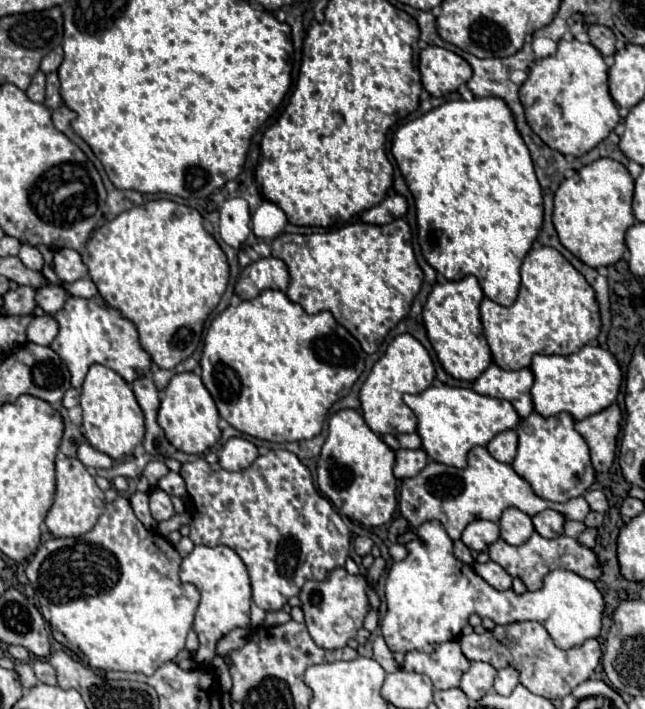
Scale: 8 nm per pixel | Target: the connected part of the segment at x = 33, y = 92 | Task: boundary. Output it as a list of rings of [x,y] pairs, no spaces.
[[[37,71],[31,79],[31,85],[27,87],[27,97],[35,103],[43,103],[45,99],[45,73],[43,71]]]

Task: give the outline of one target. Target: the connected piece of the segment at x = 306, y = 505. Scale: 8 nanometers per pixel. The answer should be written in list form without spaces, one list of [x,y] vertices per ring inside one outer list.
[[[279,449],[279,451],[269,451],[267,455],[259,455],[255,459],[255,463],[251,463],[251,467],[243,469],[243,471],[237,471],[237,473],[231,473],[231,471],[225,471],[221,469],[219,465],[209,465],[205,459],[197,459],[193,463],[183,463],[181,469],[179,469],[179,475],[185,479],[185,485],[187,485],[187,493],[193,497],[193,503],[195,503],[195,515],[193,515],[193,521],[191,521],[191,535],[189,539],[195,543],[195,545],[207,545],[207,547],[217,547],[217,545],[225,545],[225,547],[231,547],[239,557],[241,561],[247,565],[247,571],[249,571],[249,577],[251,577],[251,587],[253,587],[253,601],[265,609],[265,611],[277,611],[281,609],[289,597],[297,595],[301,585],[307,581],[307,579],[325,579],[327,573],[335,567],[343,567],[345,565],[345,559],[349,555],[349,529],[347,525],[343,523],[341,515],[335,513],[333,505],[315,491],[313,487],[313,479],[311,479],[311,473],[309,469],[289,451],[285,449]]]

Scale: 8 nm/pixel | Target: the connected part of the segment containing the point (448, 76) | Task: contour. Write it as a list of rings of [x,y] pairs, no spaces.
[[[433,45],[421,51],[419,73],[423,89],[433,97],[453,93],[471,79],[471,67],[463,57]]]

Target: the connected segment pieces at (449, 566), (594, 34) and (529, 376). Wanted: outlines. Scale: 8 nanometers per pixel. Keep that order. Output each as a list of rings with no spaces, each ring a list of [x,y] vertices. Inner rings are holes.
[[[427,521],[413,533],[417,535],[417,539],[405,545],[409,551],[407,559],[391,565],[389,575],[387,575],[387,585],[385,585],[385,597],[387,597],[389,609],[387,609],[385,619],[381,621],[381,635],[385,637],[391,651],[407,653],[411,649],[417,649],[417,651],[429,653],[435,643],[455,641],[455,639],[459,639],[461,629],[467,625],[467,619],[471,613],[489,617],[497,625],[505,625],[505,623],[513,623],[513,621],[537,621],[549,631],[553,643],[559,649],[577,647],[577,645],[585,643],[587,639],[599,635],[605,605],[603,605],[603,597],[593,581],[589,581],[573,571],[557,569],[557,571],[549,571],[543,577],[543,587],[537,591],[525,591],[523,595],[517,595],[513,589],[499,591],[499,589],[491,587],[489,583],[485,583],[479,575],[475,575],[471,565],[465,565],[453,557],[451,539],[439,521]]]
[[[591,25],[589,27],[589,41],[591,45],[603,55],[603,57],[609,57],[615,53],[615,35],[609,27],[603,27],[603,25]]]
[[[489,365],[481,377],[473,383],[473,391],[479,395],[495,397],[495,399],[507,399],[515,411],[525,419],[533,413],[531,403],[531,385],[533,385],[533,373],[531,369],[519,369],[519,371],[503,371],[497,365]]]

